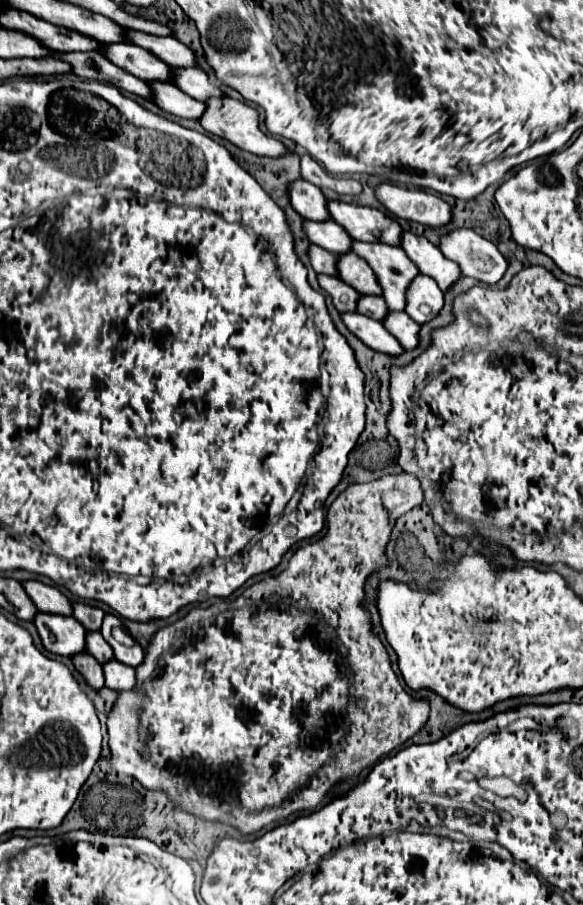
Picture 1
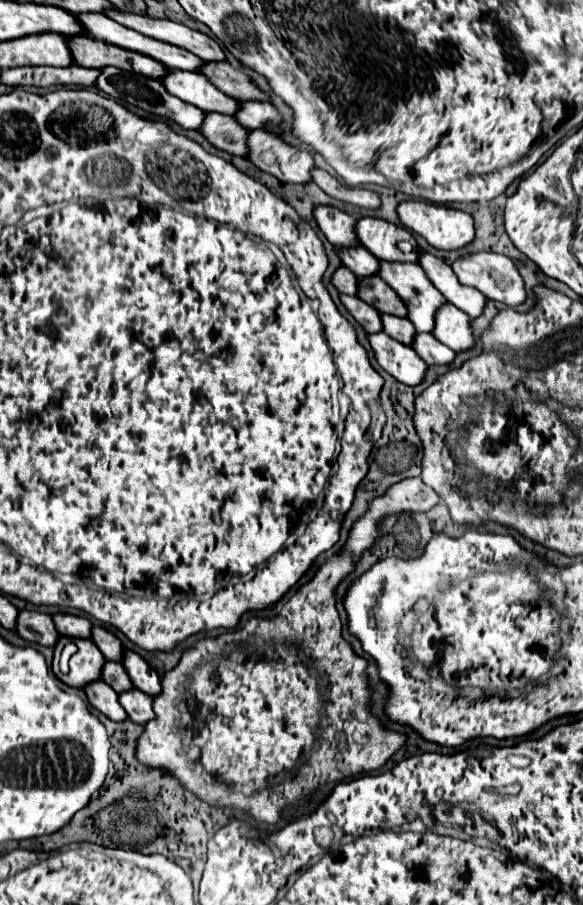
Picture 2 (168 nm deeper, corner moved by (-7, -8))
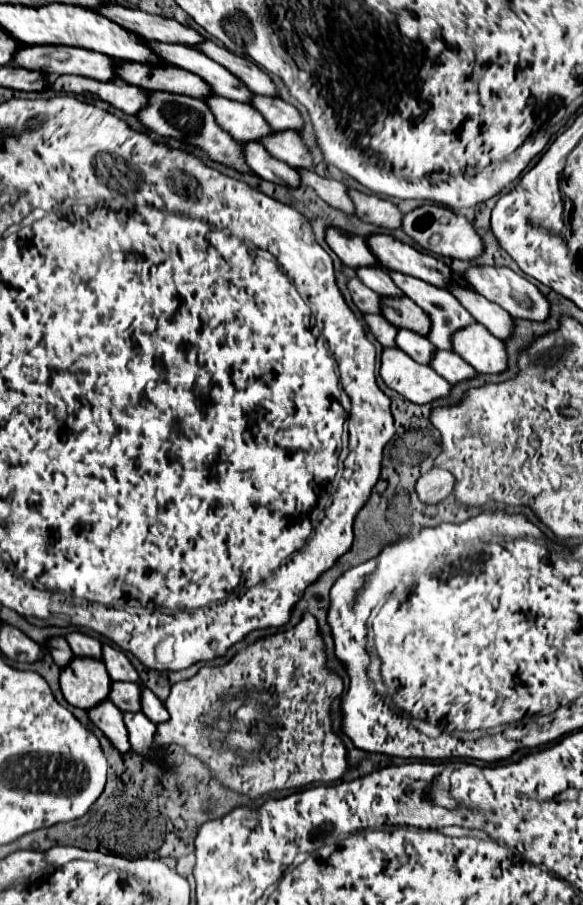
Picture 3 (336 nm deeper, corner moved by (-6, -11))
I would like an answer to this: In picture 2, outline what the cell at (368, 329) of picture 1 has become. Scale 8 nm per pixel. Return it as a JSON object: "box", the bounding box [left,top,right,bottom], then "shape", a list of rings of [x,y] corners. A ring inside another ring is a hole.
{"box":[368,333,428,387],"shape":[[[386,333],[368,335],[368,341],[376,353],[378,365],[396,381],[408,387],[416,387],[424,381],[428,365],[418,357],[418,353],[412,347],[402,345]]]}

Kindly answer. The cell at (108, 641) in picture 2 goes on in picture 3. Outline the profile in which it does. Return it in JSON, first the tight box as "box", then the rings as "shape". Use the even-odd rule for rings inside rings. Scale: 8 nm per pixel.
{"box":[103,644,139,682],"shape":[[[103,644],[103,662],[107,666],[111,680],[123,680],[123,682],[137,682],[139,680],[137,670],[129,662],[129,658],[121,650],[117,650],[109,644]]]}

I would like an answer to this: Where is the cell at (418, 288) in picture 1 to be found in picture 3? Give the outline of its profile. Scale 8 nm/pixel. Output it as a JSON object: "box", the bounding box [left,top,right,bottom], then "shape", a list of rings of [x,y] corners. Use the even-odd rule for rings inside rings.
{"box":[451,324,507,374],"shape":[[[469,324],[451,336],[453,350],[477,372],[491,374],[507,368],[505,344],[481,324]]]}

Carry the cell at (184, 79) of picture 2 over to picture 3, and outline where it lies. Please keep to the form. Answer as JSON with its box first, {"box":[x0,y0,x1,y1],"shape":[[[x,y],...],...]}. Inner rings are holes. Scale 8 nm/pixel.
{"box":[205,94,271,142],"shape":[[[211,94],[205,98],[205,104],[213,112],[217,124],[231,134],[237,142],[259,140],[259,136],[271,132],[265,118],[251,106],[239,104],[237,100],[225,100],[223,96]]]}

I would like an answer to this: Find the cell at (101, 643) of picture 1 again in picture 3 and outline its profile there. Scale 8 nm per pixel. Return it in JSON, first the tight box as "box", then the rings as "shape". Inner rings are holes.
{"box":[109,682,141,712],"shape":[[[111,682],[109,700],[123,712],[141,710],[141,690],[135,682]]]}

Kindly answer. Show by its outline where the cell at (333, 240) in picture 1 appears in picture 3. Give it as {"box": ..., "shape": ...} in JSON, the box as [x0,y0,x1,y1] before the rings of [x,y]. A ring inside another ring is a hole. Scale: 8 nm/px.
{"box":[357,266,401,296],"shape":[[[365,266],[365,268],[357,268],[357,278],[369,286],[373,292],[377,292],[379,296],[401,296],[399,290],[395,288],[395,284],[389,280],[387,270],[383,270],[381,266]]]}

